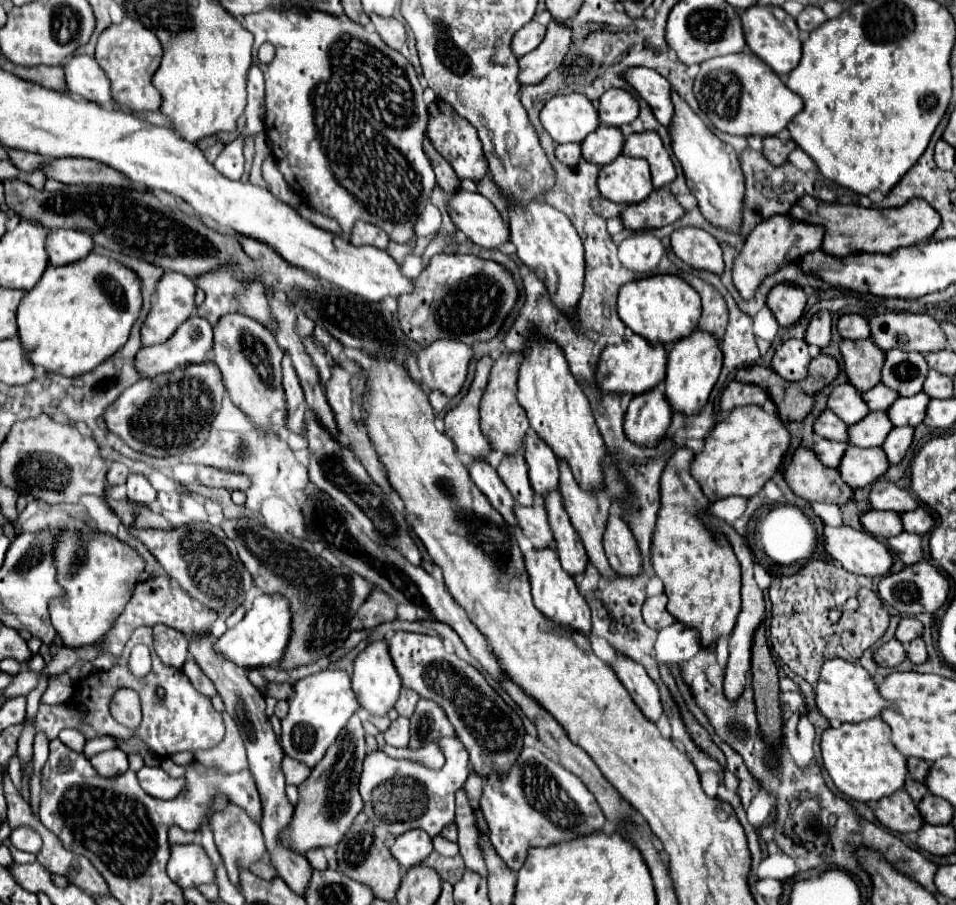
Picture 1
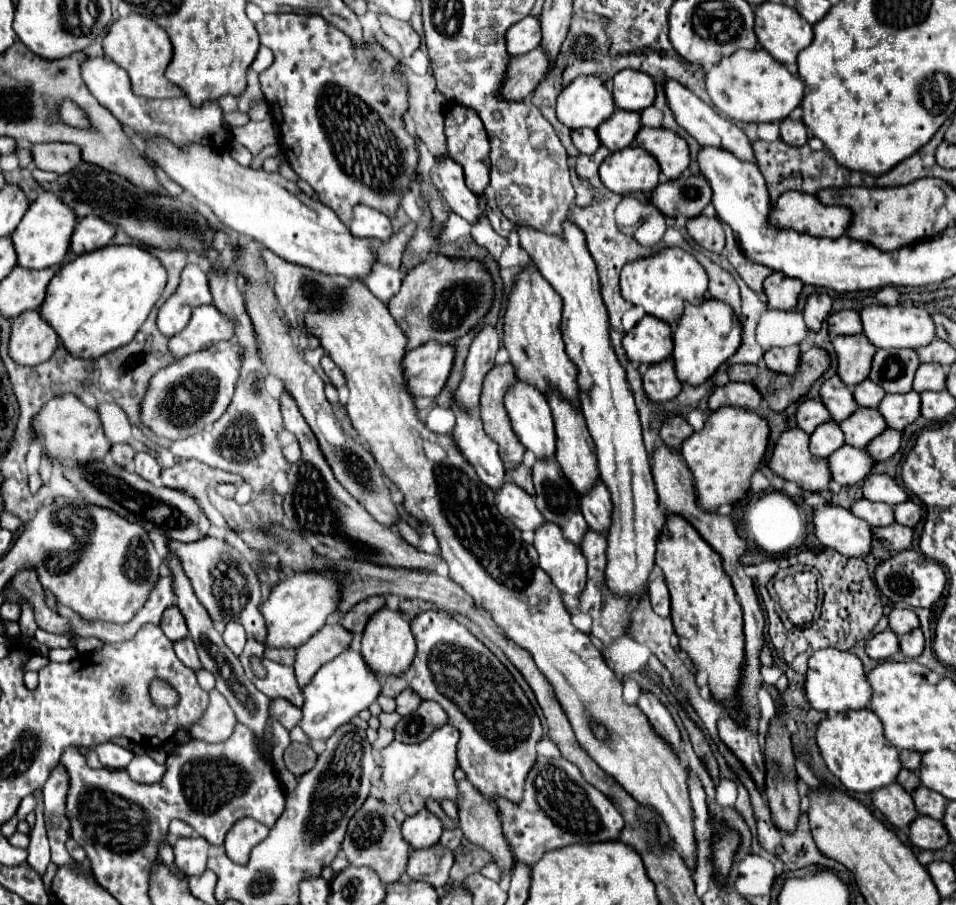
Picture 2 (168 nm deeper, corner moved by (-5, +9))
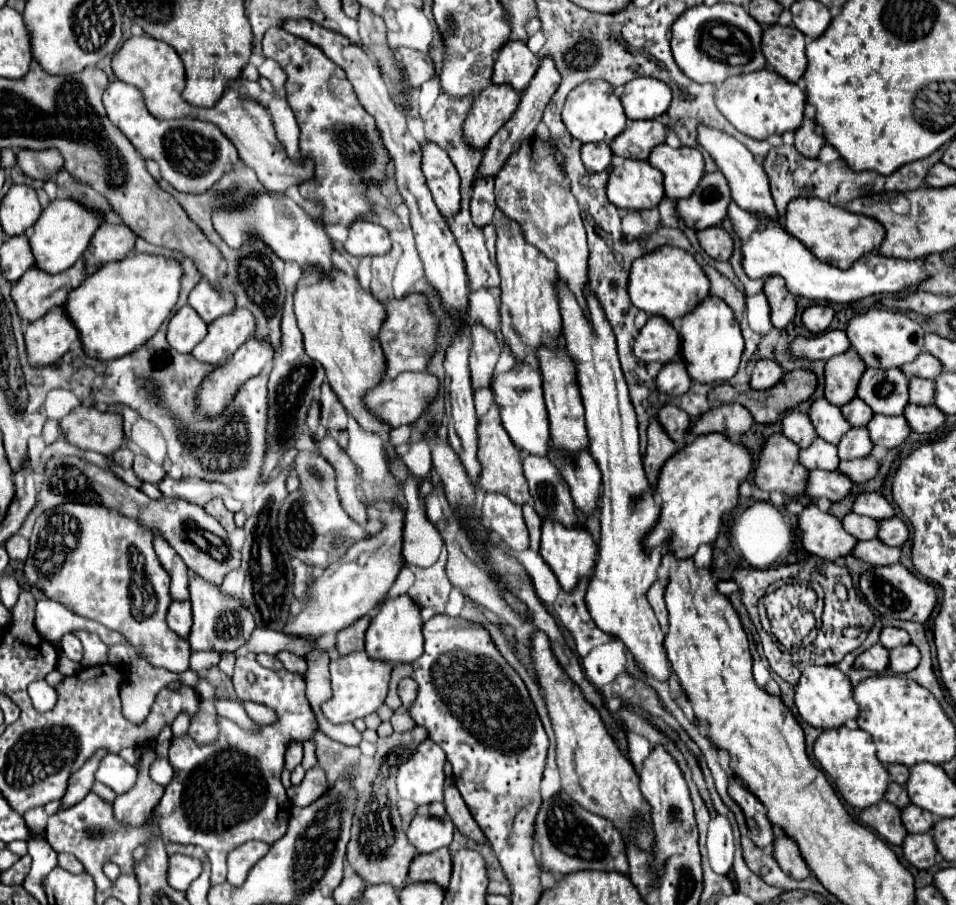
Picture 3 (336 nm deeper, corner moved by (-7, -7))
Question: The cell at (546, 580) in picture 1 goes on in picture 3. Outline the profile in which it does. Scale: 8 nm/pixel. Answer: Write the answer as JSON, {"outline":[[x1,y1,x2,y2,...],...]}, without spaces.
{"outline":[[544,520,540,554,546,560,546,564,552,568,552,572,558,576,560,586,566,592,570,592,580,578,592,574,596,558,598,558,598,544,594,542,592,534,586,530,584,524,574,524,572,528,564,528,562,524,556,524,554,520]]}

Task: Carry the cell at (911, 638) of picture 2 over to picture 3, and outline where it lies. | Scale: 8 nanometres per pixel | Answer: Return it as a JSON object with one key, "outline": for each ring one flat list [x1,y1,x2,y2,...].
{"outline":[[906,644,906,646,900,646,900,648,892,648,890,650,890,662,888,662,888,668,896,674,908,674,912,672,920,662,920,652,916,646,912,644]]}

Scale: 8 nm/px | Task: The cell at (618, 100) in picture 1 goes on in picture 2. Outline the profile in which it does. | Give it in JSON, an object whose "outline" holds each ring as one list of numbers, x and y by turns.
{"outline":[[622,70,614,76,612,82,614,82,614,90,612,90,614,104,618,108,640,112,652,106,656,88,654,88,654,80,648,74,636,70]]}

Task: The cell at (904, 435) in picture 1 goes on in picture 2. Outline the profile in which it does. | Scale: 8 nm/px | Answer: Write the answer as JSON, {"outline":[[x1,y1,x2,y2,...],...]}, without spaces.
{"outline":[[888,428,888,430,884,430,878,438,874,438,874,440,866,446,866,450,874,456,876,462,880,462,880,460,892,458,892,456,898,452,900,442,902,442,902,432,894,432,892,428]]}

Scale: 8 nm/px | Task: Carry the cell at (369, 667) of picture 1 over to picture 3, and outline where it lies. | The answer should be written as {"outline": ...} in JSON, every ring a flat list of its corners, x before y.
{"outline":[[396,596,396,598,386,598,380,604,378,614,370,620,370,626,366,630,366,652,370,658,386,660,390,664,400,664,400,662,414,662,422,654,422,616,420,616,420,606,410,598,410,596]]}

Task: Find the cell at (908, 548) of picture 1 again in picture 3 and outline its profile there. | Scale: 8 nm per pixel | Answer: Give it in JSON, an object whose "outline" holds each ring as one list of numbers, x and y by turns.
{"outline":[[874,538,874,540,858,542,856,548,852,550,852,556,872,566,886,566,886,564,894,564,900,560,900,548,886,546,878,538]]}

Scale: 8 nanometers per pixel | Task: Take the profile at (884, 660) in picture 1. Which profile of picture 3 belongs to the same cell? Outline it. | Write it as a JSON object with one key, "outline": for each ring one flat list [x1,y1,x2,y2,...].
{"outline":[[874,644,872,648,868,648,866,652,862,652,856,662,854,668,866,668,872,672,882,672,888,668,888,650,882,644]]}

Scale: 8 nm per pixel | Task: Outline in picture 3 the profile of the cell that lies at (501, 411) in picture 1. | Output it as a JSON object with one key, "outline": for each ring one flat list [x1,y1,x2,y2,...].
{"outline":[[496,404,490,406,488,414,480,418,478,422,478,460,480,460,480,476,478,476,478,488,484,492,500,492,508,496,516,504,526,504,530,500,528,482,522,474,522,454,512,444,510,436,506,434,504,426,500,424,500,412]]}

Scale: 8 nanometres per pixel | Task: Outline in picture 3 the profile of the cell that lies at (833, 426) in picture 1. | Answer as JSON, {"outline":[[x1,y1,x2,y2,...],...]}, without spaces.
{"outline":[[788,412,782,418,782,434,796,442,800,448,808,448,808,444,812,444,812,440,816,438,812,422,802,412]]}

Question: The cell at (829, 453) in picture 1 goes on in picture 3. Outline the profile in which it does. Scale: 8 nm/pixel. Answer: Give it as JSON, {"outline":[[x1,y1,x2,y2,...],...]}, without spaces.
{"outline":[[816,438,814,444,810,444,808,448,800,450,800,456,798,456,800,464,806,468,806,470,814,470,814,468,820,468,820,470,836,470,838,466,838,450,836,446,828,444,826,440,820,440]]}

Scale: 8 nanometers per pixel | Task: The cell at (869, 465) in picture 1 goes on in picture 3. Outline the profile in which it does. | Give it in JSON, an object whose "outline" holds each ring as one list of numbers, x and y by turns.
{"outline":[[826,470,808,472,806,494,812,496,812,498,822,498,824,496,830,502,838,502,850,490,852,490,852,482,846,476,842,476,840,472,826,472]]}

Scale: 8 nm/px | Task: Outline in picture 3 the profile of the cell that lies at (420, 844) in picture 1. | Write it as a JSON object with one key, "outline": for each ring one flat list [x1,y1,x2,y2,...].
{"outline":[[416,814,406,830,408,840,418,852,432,852,442,846,450,846,454,824,450,820,440,820,428,814]]}

